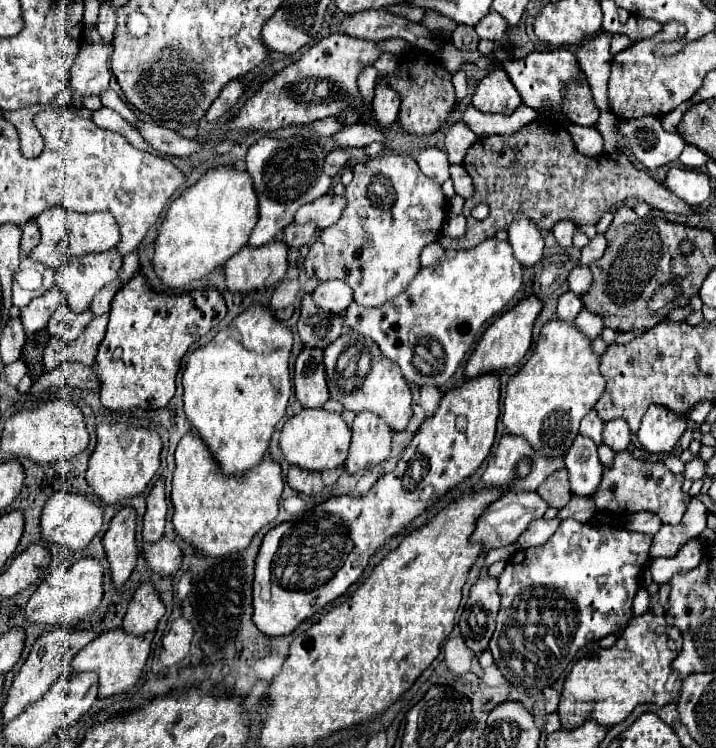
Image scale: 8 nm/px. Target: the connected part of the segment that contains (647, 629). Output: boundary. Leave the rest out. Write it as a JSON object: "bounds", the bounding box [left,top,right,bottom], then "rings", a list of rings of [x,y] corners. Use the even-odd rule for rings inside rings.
{"bounds":[558,612,682,730],"rings":[[[652,612],[634,616],[612,648],[576,662],[564,682],[558,706],[562,728],[574,730],[588,720],[596,720],[602,726],[614,726],[624,722],[638,704],[664,706],[674,702],[682,690],[682,678],[672,668],[676,652],[668,648],[666,628],[664,616],[654,616]]]}

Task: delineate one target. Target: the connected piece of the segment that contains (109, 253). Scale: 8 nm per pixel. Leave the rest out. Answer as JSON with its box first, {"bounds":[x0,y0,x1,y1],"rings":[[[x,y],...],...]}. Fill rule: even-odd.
{"bounds":[56,248,122,310],"rings":[[[116,248],[106,250],[102,254],[84,254],[72,256],[70,262],[58,272],[56,282],[62,284],[66,300],[72,310],[86,310],[94,294],[112,282],[122,268],[122,256]]]}

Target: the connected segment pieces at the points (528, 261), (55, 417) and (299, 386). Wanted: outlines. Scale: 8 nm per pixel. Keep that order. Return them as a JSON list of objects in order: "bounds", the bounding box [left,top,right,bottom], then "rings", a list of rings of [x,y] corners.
[{"bounds":[508,214,544,266],"rings":[[[516,214],[508,228],[508,234],[508,242],[514,248],[514,256],[522,266],[532,266],[542,258],[544,238],[530,216]]]},{"bounds":[2,396,88,464],"rings":[[[70,396],[42,402],[32,410],[20,410],[6,420],[2,430],[2,452],[10,454],[12,458],[28,456],[38,464],[74,458],[86,446],[88,446],[88,430],[84,424],[84,416]]]},{"bounds":[294,348,330,408],"rings":[[[304,348],[296,358],[294,392],[304,408],[322,408],[330,398],[322,348]]]}]

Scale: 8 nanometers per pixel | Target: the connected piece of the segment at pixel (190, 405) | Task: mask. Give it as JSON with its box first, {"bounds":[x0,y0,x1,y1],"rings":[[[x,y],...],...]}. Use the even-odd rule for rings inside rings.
{"bounds":[182,304,292,474],"rings":[[[252,304],[228,326],[224,326],[208,344],[196,348],[190,354],[188,366],[182,376],[184,410],[194,432],[204,438],[224,474],[240,474],[254,468],[264,458],[274,426],[284,416],[288,398],[292,394],[292,380],[288,372],[292,342],[292,330],[284,322],[276,320],[270,306]]]}

